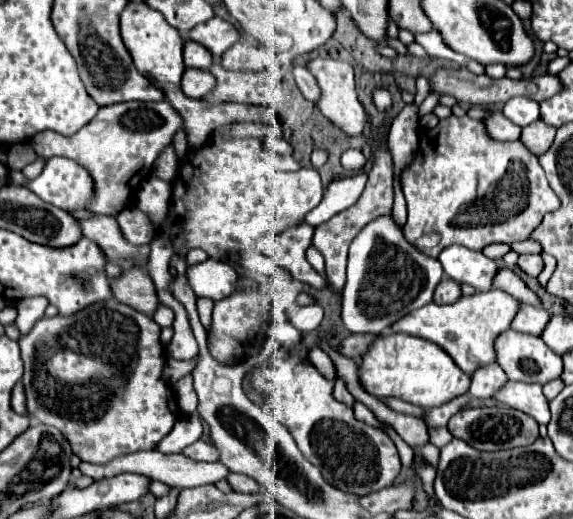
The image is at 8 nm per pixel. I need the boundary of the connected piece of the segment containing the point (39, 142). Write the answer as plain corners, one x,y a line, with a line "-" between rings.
128,101
102,107
92,123
82,127
76,135
62,137
54,131
42,131
30,141
30,145
38,157
62,155
74,159
76,163
82,163
82,167
86,167
94,179
94,203
90,203
88,211
96,215
116,217
124,207
132,203
140,181
150,175
156,157
166,145
172,143
172,137
180,127
182,117
172,109
168,101

